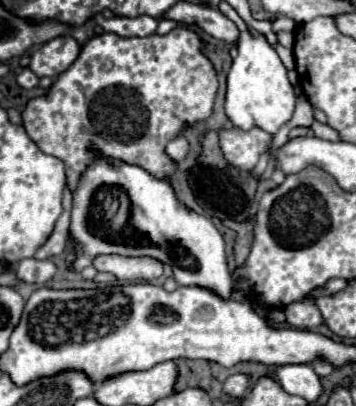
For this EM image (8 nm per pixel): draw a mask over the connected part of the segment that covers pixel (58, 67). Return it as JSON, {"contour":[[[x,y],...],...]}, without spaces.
{"contour":[[[73,36],[51,38],[49,42],[45,42],[39,50],[35,50],[31,54],[29,68],[39,78],[41,76],[57,78],[75,62],[75,58],[79,56],[79,50],[81,50],[81,46],[77,44],[77,40]]]}

